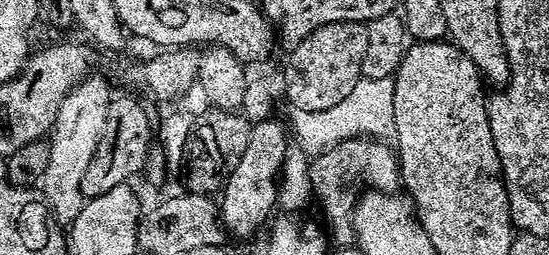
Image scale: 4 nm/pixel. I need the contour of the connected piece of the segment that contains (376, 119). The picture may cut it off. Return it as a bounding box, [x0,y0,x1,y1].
[290,76,394,156]

